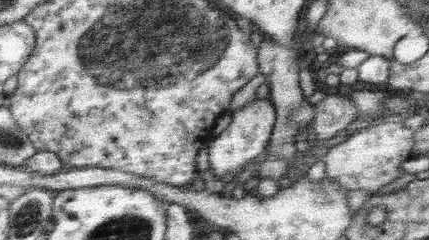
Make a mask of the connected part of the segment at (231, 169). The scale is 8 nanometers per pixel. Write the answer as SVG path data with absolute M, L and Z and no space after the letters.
M269 97L264 99L256 98L255 101L247 103L241 109L231 111L231 123L229 123L229 126L219 136L208 141L208 161L209 166L211 166L211 172L215 175L241 172L244 166L251 162L253 158L265 152L271 140L275 120L275 107Z

